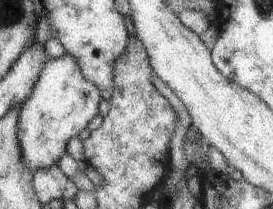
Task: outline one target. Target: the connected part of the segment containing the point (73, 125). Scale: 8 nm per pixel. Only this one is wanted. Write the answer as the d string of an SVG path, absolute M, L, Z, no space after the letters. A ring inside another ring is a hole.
M65 53L60 58L49 59L25 102L22 102L17 122L19 152L23 153L23 166L29 172L51 168L67 152L67 142L87 128L99 114L101 92L87 80L75 56Z

